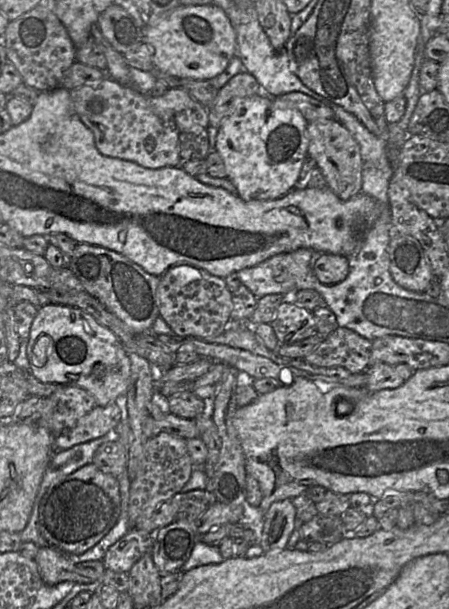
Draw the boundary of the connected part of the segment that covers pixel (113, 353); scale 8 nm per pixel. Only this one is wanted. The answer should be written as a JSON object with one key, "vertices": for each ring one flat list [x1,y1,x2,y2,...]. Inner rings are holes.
{"vertices":[[56,304,38,308,30,329,27,358,31,373,37,380,82,388,102,406,126,394,129,386,131,362,128,352,110,329,79,308],[44,335,51,338,51,353,46,364,37,367,34,364,33,347,38,338]]}

